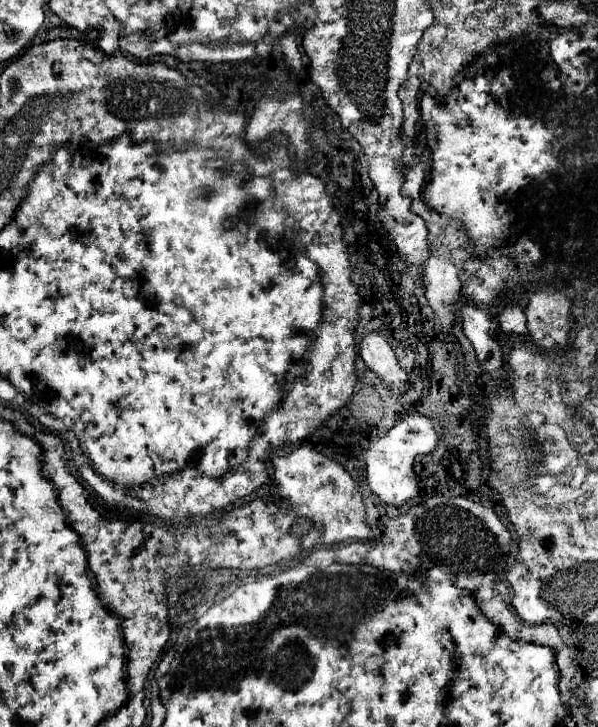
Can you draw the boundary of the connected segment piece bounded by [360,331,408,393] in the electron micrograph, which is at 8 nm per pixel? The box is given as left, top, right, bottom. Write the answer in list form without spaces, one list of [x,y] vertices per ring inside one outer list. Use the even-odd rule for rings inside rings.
[[[378,331],[368,333],[360,341],[360,357],[364,359],[364,363],[368,365],[368,369],[372,369],[396,393],[400,393],[400,391],[406,389],[408,375],[396,363],[396,357],[394,357],[394,351],[392,351],[390,343]]]

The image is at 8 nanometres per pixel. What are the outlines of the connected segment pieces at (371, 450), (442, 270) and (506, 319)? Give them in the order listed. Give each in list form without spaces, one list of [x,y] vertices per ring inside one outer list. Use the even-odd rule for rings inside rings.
[[[410,415],[394,425],[384,437],[378,437],[366,449],[366,481],[370,489],[388,505],[402,505],[418,495],[412,461],[420,453],[432,453],[438,445],[438,435],[442,435],[442,425],[436,419],[428,419],[424,415]],[[434,421],[434,427],[432,427]],[[436,429],[436,431],[434,431]],[[438,433],[438,435],[436,435]]]
[[[430,249],[430,261],[444,261],[444,263],[426,263],[424,271],[424,287],[426,287],[426,299],[430,307],[436,313],[436,331],[440,337],[444,337],[446,327],[454,323],[454,313],[450,311],[452,303],[458,301],[458,269],[452,265],[448,257],[440,257],[436,249]]]
[[[506,305],[498,315],[500,331],[510,335],[528,335],[526,329],[526,317],[518,305]]]

